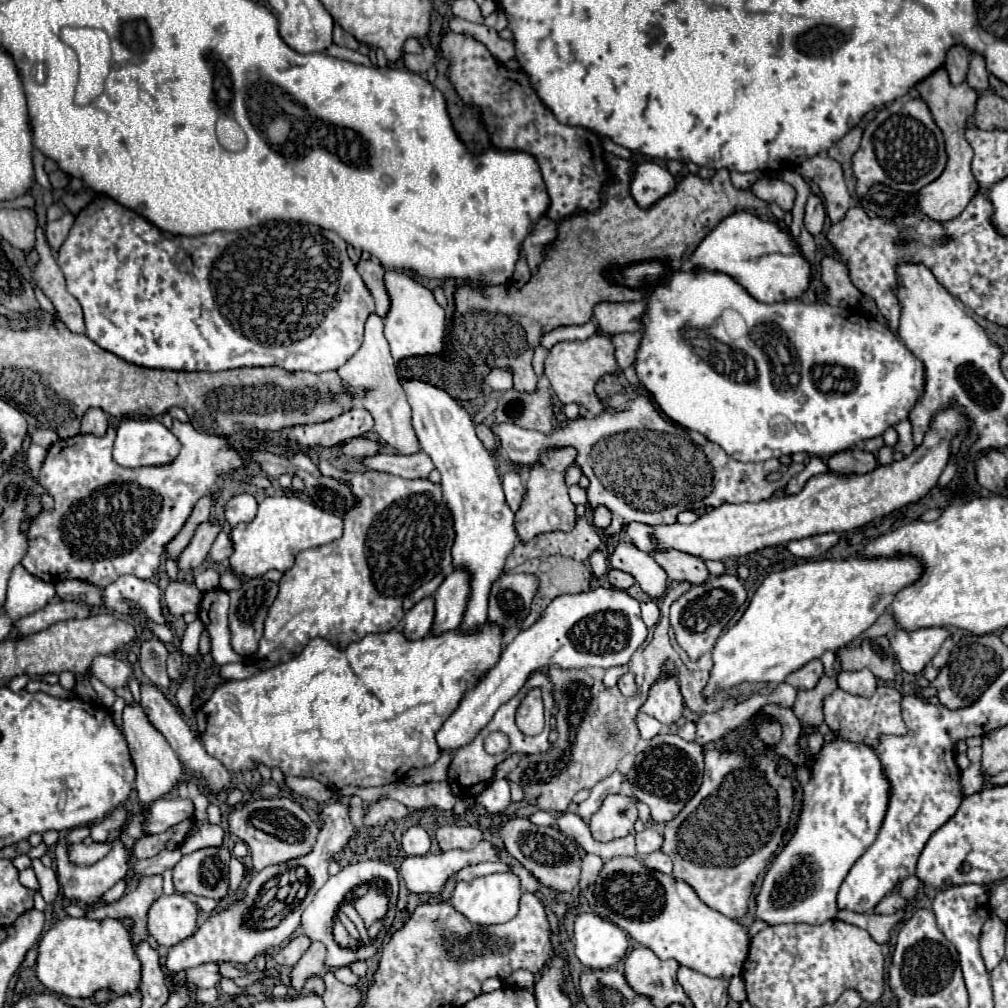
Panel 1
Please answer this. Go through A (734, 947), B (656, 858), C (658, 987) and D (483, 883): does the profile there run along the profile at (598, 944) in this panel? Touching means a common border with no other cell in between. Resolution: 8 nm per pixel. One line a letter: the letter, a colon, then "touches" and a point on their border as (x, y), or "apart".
A: touches (614, 924)
B: apart
C: touches (625, 955)
D: apart

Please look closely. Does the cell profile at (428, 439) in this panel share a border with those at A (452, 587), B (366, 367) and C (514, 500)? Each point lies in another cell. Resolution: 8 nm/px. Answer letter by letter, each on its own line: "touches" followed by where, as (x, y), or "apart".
A: touches (470, 589)
B: touches (410, 415)
C: touches (504, 495)

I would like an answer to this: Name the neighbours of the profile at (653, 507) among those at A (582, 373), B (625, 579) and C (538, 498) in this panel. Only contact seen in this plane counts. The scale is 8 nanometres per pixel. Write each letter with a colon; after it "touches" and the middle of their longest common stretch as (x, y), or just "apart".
A: touches (598, 415)
B: apart
C: touches (557, 446)

